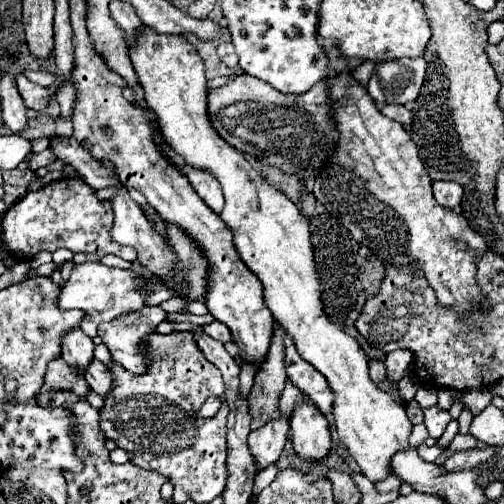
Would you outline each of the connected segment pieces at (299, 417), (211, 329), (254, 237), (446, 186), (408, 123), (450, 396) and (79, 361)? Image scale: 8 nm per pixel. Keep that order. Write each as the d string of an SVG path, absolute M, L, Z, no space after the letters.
M304 396L290 416L290 438L300 458L320 460L330 450L330 428L326 416Z
M214 320L212 324L206 324L206 326L204 326L204 332L206 332L208 336L212 336L214 340L222 342L222 344L232 342L232 332L230 332L230 328L228 328L226 324L218 322L218 320Z
M148 28L144 30L144 42L136 46L136 50L128 50L132 66L138 74L138 82L144 88L144 98L148 108L156 112L160 132L168 146L178 152L184 162L198 170L208 170L216 176L220 182L220 188L224 192L224 210L220 212L220 218L226 222L226 226L232 230L234 246L242 262L260 278L264 284L264 300L270 308L274 320L282 324L290 338L294 338L296 348L304 360L308 360L320 374L326 376L332 392L334 392L334 422L340 442L348 448L350 456L358 462L362 474L372 480L374 484L388 478L392 474L392 456L400 450L408 450L408 438L412 434L412 422L406 416L404 404L392 402L384 390L380 390L368 376L368 358L360 350L358 342L348 336L338 324L332 324L320 302L320 282L314 268L314 252L310 244L310 224L300 212L300 208L278 188L270 186L252 166L250 162L232 148L214 128L208 120L208 86L206 86L206 74L204 74L204 62L198 56L196 48L182 36L164 36L164 34L152 34Z
M434 182L434 198L444 208L454 208L462 202L462 186L456 182Z
M386 104L386 106L382 106L382 114L384 114L386 118L390 118L390 120L400 122L406 132L412 130L412 114L410 114L410 110L408 110L406 106L402 106L402 104L398 104L398 106Z
M439 388L437 391L438 406L440 406L440 408L442 408L443 410L448 411L454 403L454 398L457 393L458 391L456 390L455 393L454 389L452 388Z
M80 328L68 332L62 338L62 358L68 366L76 368L82 376L86 374L90 362L94 360L94 342Z

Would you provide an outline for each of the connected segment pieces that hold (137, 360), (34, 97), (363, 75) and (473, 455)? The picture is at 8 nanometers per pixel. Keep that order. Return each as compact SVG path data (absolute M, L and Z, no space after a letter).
M146 306L144 310L138 310L136 314L124 314L124 318L116 318L112 322L100 324L98 326L98 336L108 346L108 350L110 350L116 364L124 366L132 374L146 374L146 370L152 362L152 358L148 354L146 336L156 332L156 326L160 322L164 322L166 316L168 316L168 312L164 312L160 306Z
M24 74L16 76L16 84L18 84L18 92L24 98L26 106L30 106L32 110L38 110L38 112L46 112L46 108L50 104L50 98L52 98L50 88L44 88L44 86L38 86L38 84L30 82Z
M362 62L360 66L356 66L356 68L352 68L350 70L350 76L356 80L356 82L360 82L360 86L362 88L366 88L366 84L368 84L368 80L370 80L370 76L372 76L372 70L374 70L374 62Z
M488 446L488 448L464 450L464 452L454 452L454 456L450 456L450 458L442 464L442 470L444 470L444 472L460 472L460 470L466 470L466 468L472 468L472 466L486 464L494 452L496 452L496 450L492 450L492 446Z

